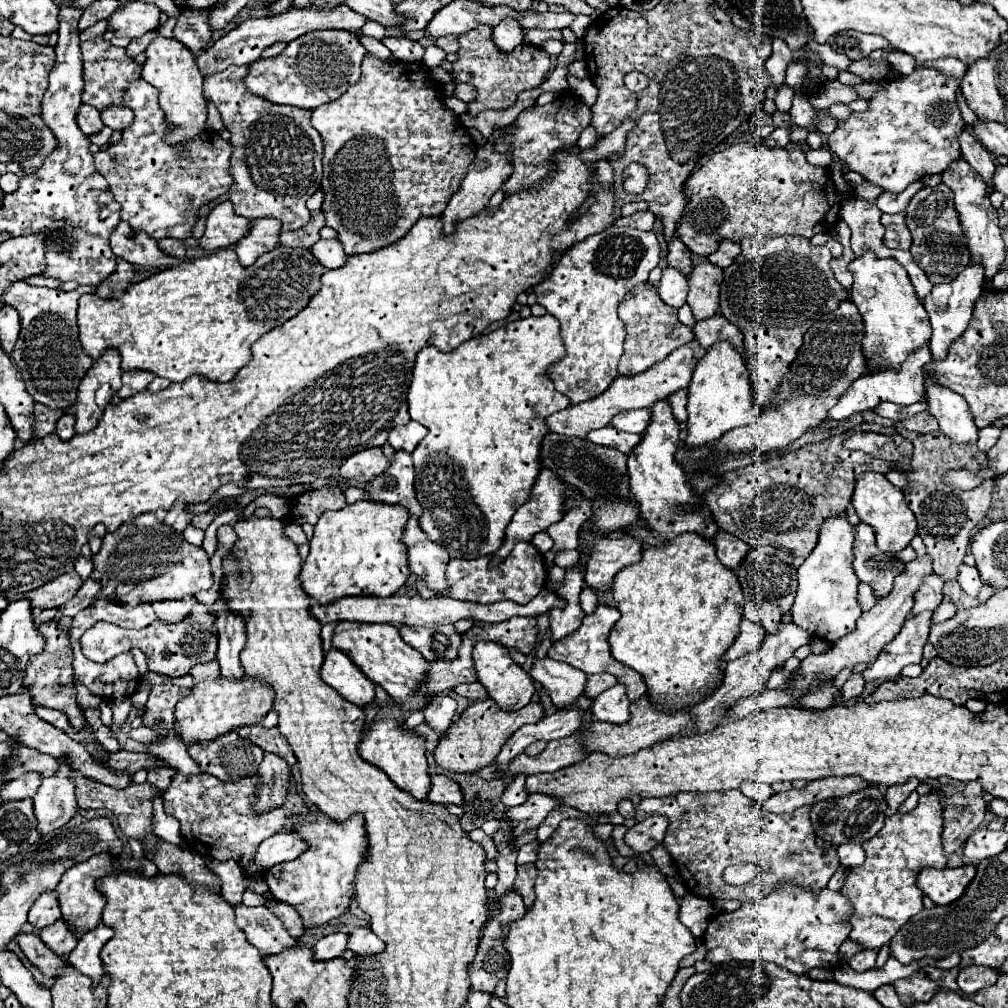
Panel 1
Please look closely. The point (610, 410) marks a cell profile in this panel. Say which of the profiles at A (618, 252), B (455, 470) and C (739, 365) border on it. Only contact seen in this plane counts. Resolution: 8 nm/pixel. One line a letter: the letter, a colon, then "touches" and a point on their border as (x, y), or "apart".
A: touches (597, 395)
B: touches (553, 413)
C: touches (694, 368)

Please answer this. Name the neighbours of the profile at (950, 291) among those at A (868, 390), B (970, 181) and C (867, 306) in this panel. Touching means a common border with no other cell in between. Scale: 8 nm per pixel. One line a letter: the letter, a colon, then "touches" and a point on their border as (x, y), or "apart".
A: touches (930, 349)
B: touches (981, 266)
C: touches (928, 319)

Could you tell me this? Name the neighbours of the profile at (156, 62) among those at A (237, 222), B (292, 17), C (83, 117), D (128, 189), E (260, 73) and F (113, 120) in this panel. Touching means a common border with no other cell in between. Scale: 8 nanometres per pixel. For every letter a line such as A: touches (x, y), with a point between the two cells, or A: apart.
A: apart
B: touches (198, 68)
C: apart
D: touches (165, 116)
E: apart
F: apart

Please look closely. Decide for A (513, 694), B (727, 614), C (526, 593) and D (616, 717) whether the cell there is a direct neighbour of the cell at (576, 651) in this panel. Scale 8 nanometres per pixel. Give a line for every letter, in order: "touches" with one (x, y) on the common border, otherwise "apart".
A: apart
B: touches (621, 661)
C: apart
D: touches (626, 691)

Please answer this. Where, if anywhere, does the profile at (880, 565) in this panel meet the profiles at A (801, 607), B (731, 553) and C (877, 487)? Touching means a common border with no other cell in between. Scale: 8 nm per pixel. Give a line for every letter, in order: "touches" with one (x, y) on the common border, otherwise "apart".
A: touches (853, 557)
B: apart
C: touches (875, 539)

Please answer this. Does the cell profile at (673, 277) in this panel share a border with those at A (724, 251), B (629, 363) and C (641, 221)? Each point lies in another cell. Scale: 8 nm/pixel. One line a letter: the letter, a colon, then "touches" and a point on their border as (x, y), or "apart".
A: apart
B: touches (664, 301)
C: apart

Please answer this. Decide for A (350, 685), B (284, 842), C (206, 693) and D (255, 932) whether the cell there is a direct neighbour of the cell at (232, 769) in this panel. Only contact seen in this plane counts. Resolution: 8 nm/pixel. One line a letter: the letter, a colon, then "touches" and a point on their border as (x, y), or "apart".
A: apart
B: apart
C: touches (211, 740)
D: apart

